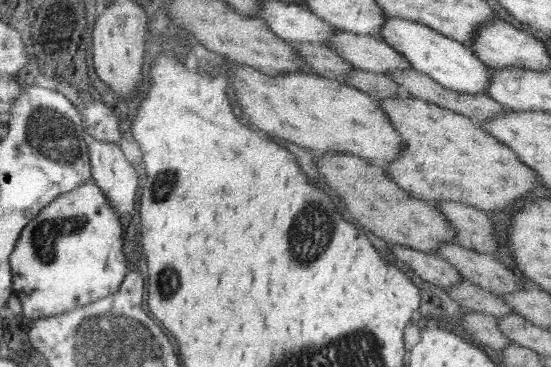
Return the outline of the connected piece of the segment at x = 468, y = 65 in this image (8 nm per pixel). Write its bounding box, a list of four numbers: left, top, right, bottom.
[378,17,493,94]

